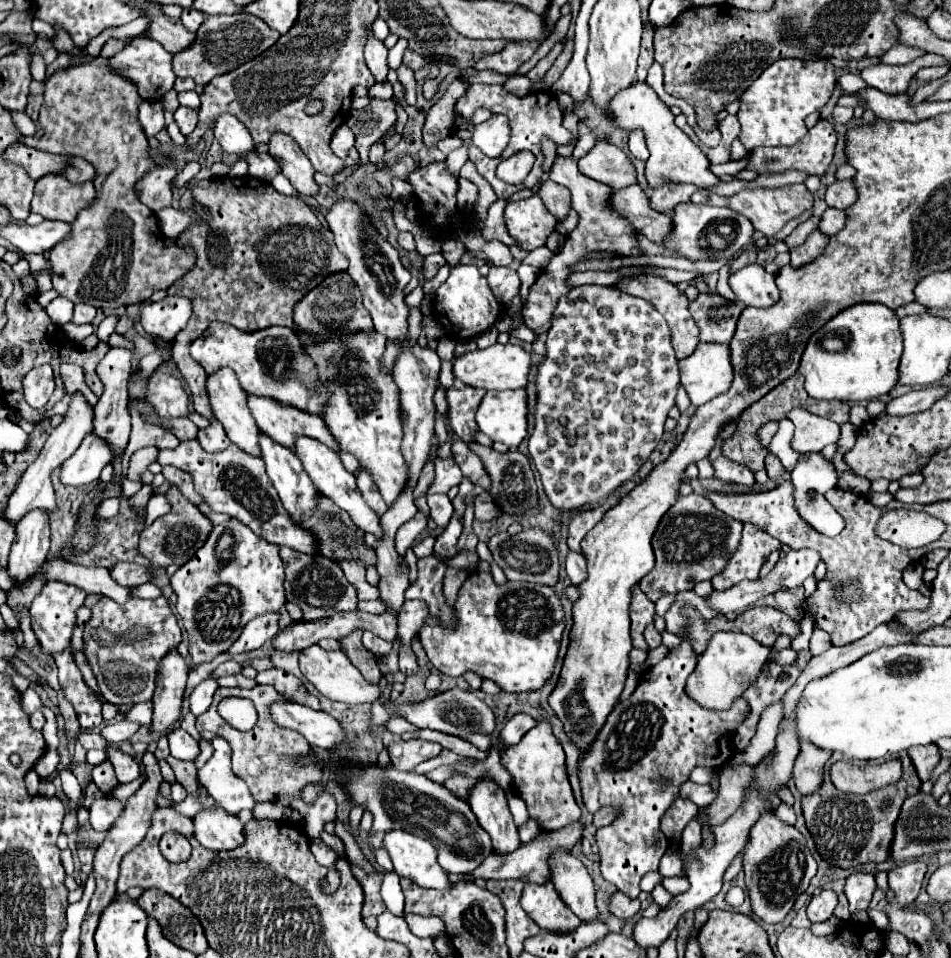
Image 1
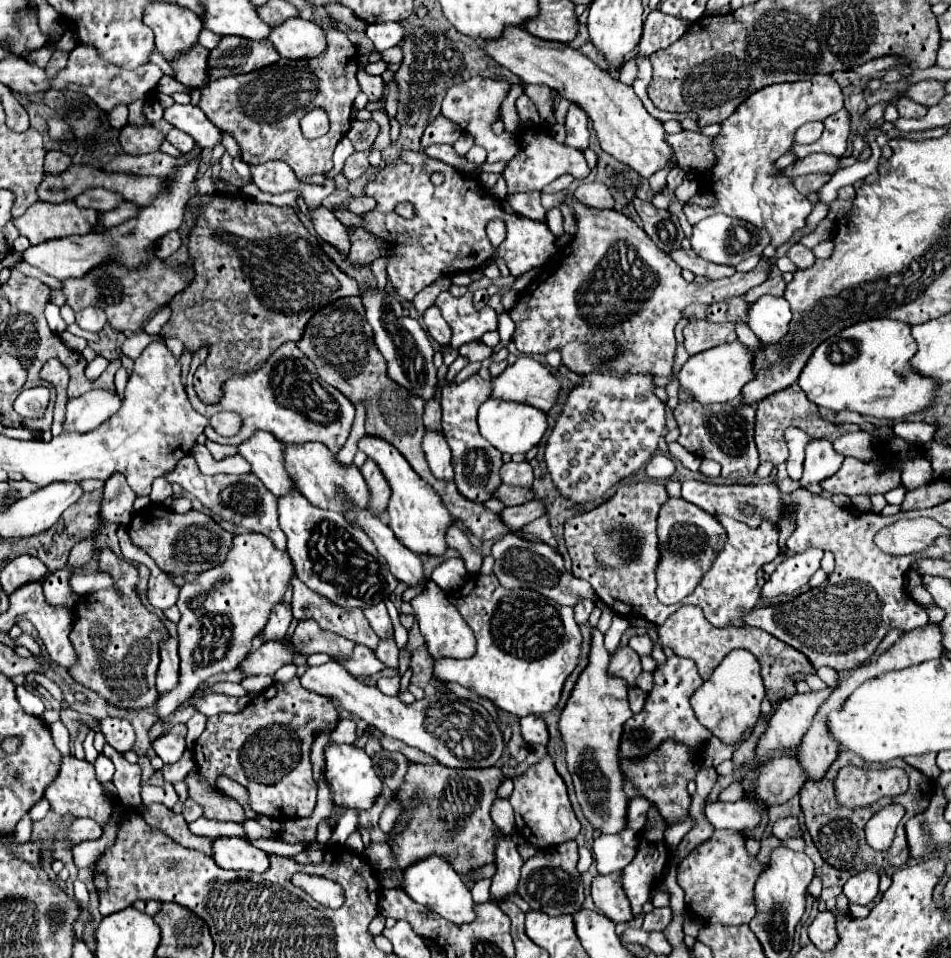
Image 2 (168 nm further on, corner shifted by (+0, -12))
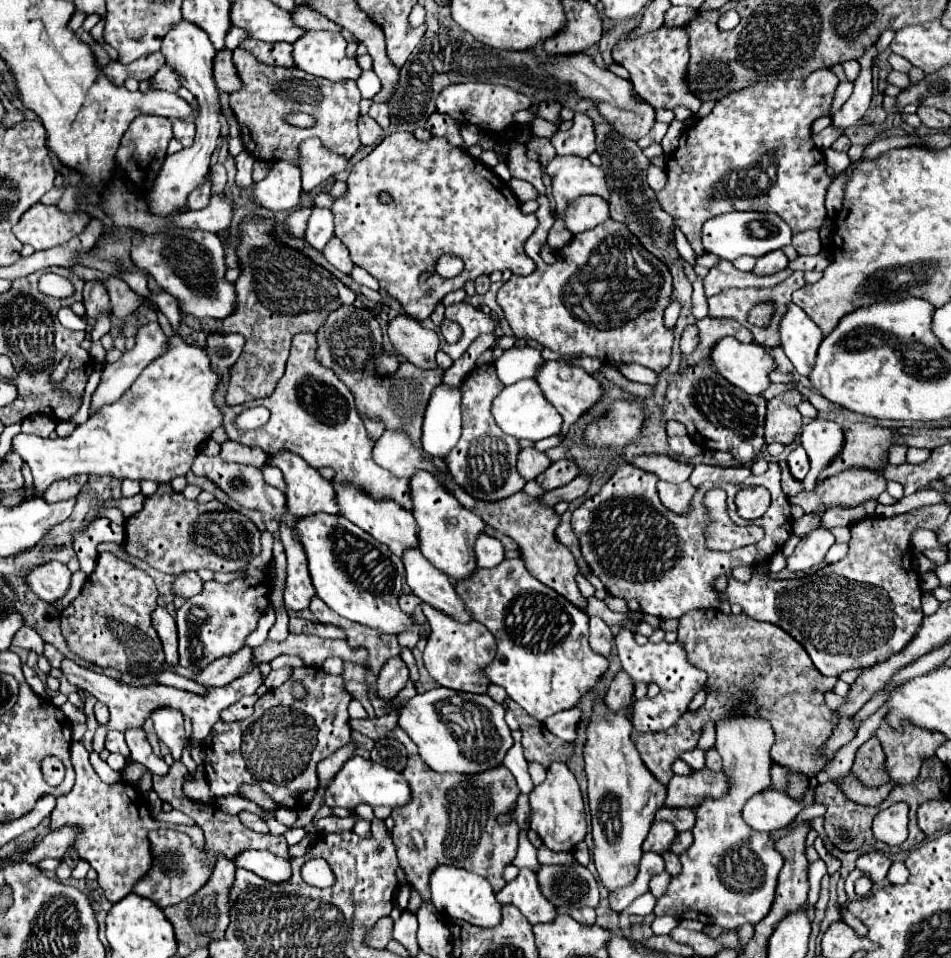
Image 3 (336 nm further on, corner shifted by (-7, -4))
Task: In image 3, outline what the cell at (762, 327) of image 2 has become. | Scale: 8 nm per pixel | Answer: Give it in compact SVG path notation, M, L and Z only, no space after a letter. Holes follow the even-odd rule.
M788 303L788 309L780 319L778 335L780 347L784 349L786 357L792 361L796 371L808 377L814 365L818 345L822 341L820 329L810 321L810 317L804 313L802 307Z

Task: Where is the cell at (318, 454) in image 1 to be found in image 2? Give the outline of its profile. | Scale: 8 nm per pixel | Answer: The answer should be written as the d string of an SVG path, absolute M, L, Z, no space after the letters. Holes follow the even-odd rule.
M355 509L355 515L357 515L359 527L371 537L377 551L387 559L387 563L391 567L391 573L399 581L407 583L407 587L421 585L425 589L429 579L425 577L421 559L415 553L411 553L409 549L405 549L405 545L401 545L393 537L393 531L381 519L371 517L369 513L365 513L361 509Z

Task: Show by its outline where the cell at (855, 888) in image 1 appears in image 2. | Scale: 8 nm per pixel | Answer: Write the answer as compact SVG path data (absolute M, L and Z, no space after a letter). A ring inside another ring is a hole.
M867 869L849 877L847 883L843 885L843 893L851 903L859 903L859 905L871 903L873 897L879 893L879 873Z

